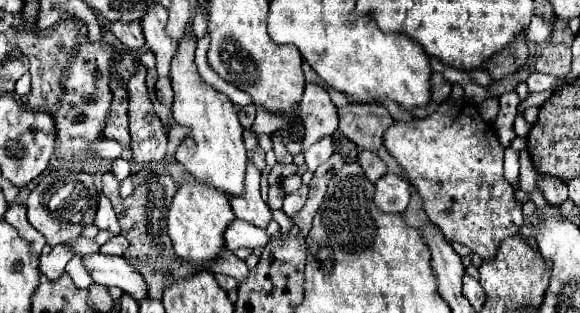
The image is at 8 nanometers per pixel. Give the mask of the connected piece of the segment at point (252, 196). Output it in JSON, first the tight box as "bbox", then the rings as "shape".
{"bbox":[229,162,271,228],"shape":[[[249,162],[247,164],[247,176],[245,176],[247,196],[231,198],[229,202],[231,202],[231,208],[235,212],[235,218],[245,220],[257,228],[267,228],[267,224],[271,220],[271,210],[259,194],[259,180],[261,180],[261,172]]]}

